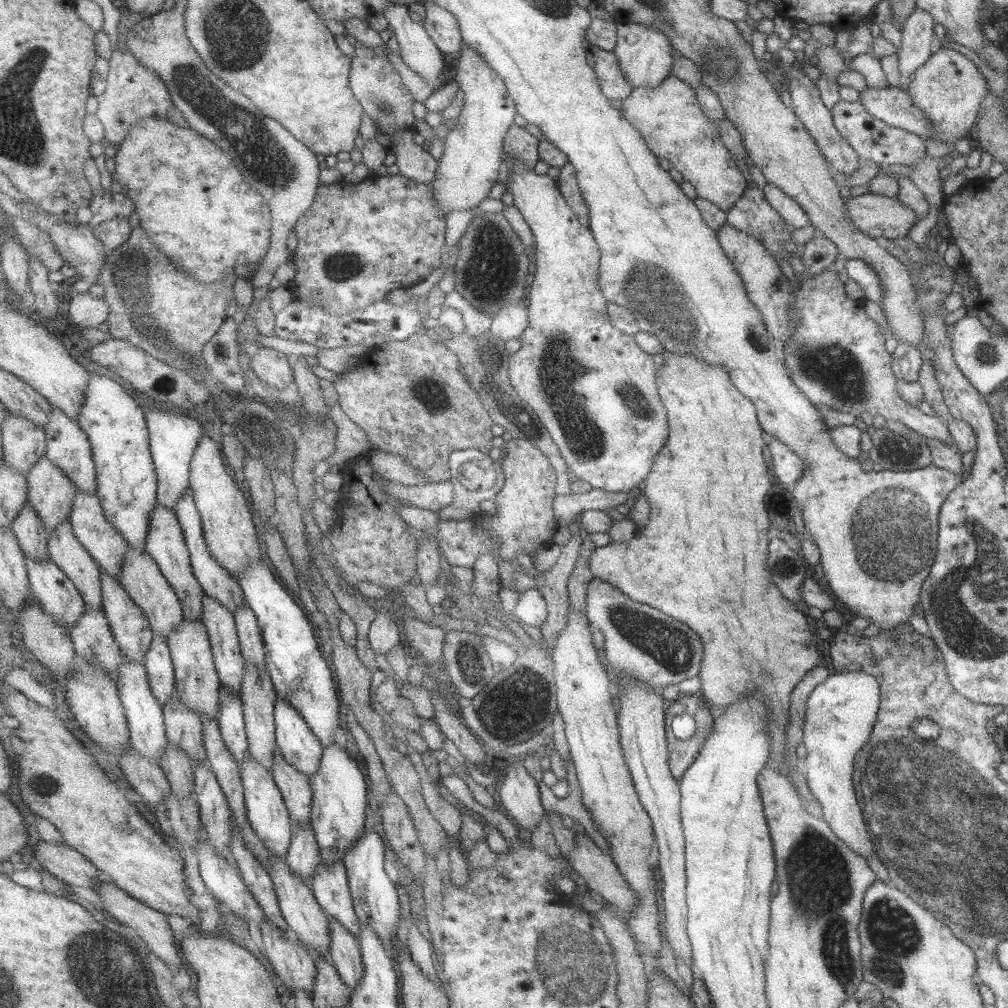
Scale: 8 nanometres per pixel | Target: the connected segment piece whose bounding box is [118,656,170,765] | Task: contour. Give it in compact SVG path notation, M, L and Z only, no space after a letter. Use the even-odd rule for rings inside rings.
M124 656L124 666L120 670L118 689L121 692L122 701L128 714L130 724L130 741L145 758L161 765L164 754L169 747L168 734L166 733L166 720L164 719L164 707L153 694L149 682L149 673L144 663L130 660Z

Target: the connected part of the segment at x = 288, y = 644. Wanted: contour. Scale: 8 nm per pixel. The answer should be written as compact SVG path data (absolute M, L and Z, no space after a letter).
M261 560L250 562L248 568L242 572L239 582L249 606L257 615L267 649L268 670L278 698L286 700L301 713L324 748L333 745L341 714L339 684L333 680L333 672L319 650L311 620L297 604L295 595L269 568L269 564Z

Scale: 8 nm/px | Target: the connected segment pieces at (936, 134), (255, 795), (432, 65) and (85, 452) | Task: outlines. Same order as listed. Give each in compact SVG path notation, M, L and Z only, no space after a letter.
M950 47L934 49L927 62L920 64L919 68L911 73L908 82L903 83L902 87L915 105L915 109L919 109L931 123L929 137L946 145L953 145L974 127L979 114L980 100L989 91L975 64L967 60L964 54L955 52Z
M252 756L243 764L242 777L244 780L248 819L259 838L265 841L267 848L274 856L286 858L294 838L294 821L291 818L281 789L278 787L273 773L261 766Z
M392 4L383 12L394 30L404 62L424 76L433 88L445 86L445 54L435 45L423 22L411 18L408 6Z
M53 406L53 408L54 415L51 417L50 424L46 427L46 433L48 434L47 459L59 466L59 469L63 469L63 472L67 477L71 478L71 481L81 493L98 495L97 468L89 435L81 428L78 422L67 416L63 409L56 406Z

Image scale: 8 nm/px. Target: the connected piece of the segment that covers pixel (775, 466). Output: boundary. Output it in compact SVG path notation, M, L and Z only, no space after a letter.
M767 435L765 438L769 453L771 453L770 473L777 477L777 482L781 485L791 487L801 476L803 463L799 461L797 455L793 455L791 450L778 442L776 438L770 438Z

